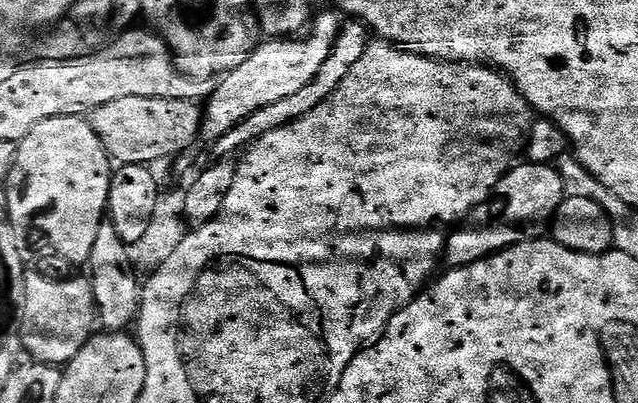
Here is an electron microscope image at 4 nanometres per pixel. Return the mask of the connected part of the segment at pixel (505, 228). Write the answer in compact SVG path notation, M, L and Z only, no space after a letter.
M517 163L509 168L508 172L498 182L494 195L485 204L479 204L472 213L455 229L453 236L447 237L443 259L448 268L465 268L482 258L501 252L503 248L509 248L515 244L521 244L527 240L539 240L549 231L550 225L555 221L556 213L560 211L561 204L566 199L563 178L556 166L550 164Z

